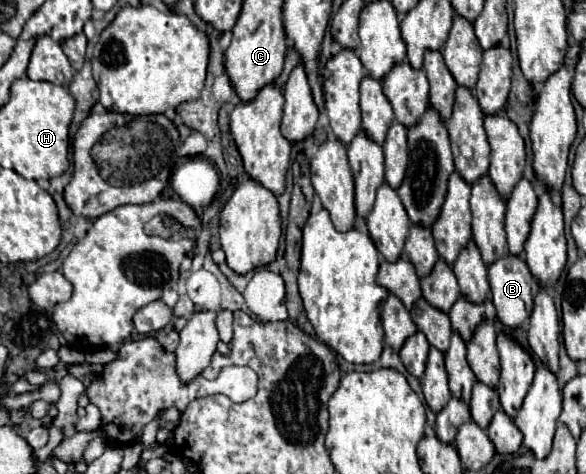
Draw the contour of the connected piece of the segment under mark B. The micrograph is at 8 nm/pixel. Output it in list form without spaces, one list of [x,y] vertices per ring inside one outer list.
[[[505,256],[489,266],[489,284],[491,284],[491,300],[497,310],[497,318],[507,328],[521,328],[533,310],[533,292],[537,290],[535,278],[531,276],[527,264],[519,256]]]

